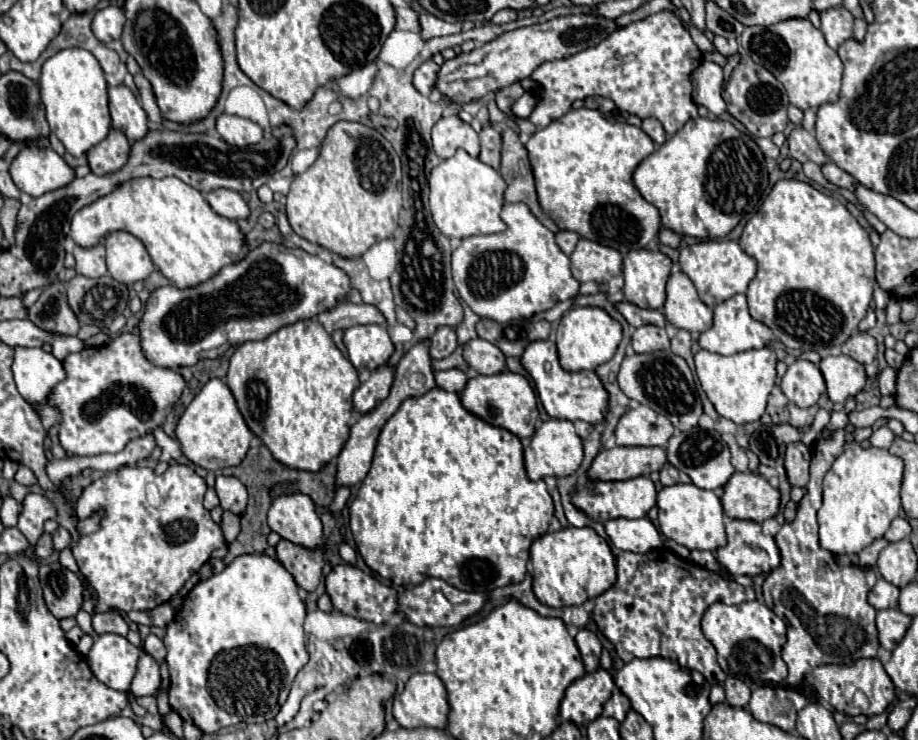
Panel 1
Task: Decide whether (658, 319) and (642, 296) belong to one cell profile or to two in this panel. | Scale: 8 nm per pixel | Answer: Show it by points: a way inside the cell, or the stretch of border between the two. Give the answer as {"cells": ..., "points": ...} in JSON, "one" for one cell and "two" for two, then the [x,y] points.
{"cells":"two","points":[[625,301],[631,302],[631,304],[635,304],[635,306],[639,306],[639,308],[653,310],[662,309]]}

